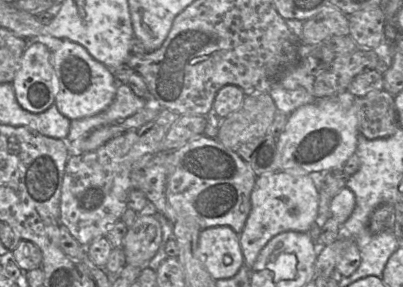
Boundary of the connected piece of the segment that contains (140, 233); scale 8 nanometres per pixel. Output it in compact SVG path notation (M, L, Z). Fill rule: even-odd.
M139 214L123 241L126 264L143 269L157 253L162 227L156 216Z

